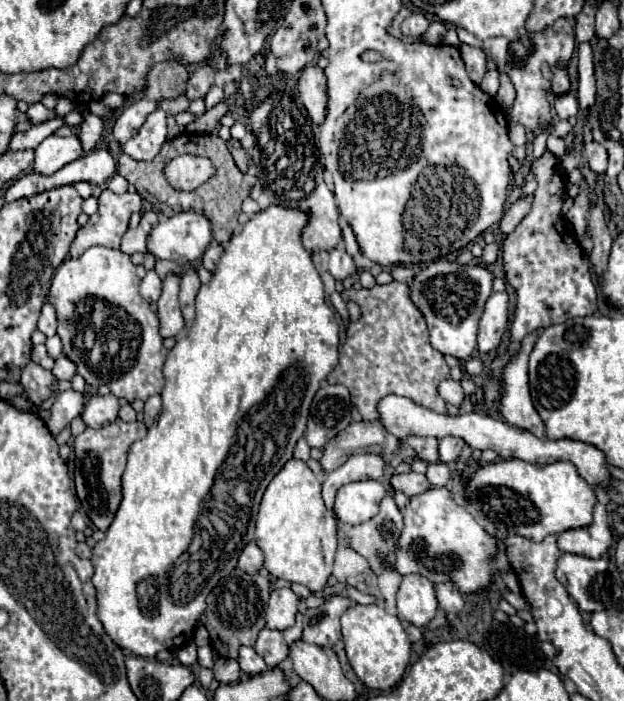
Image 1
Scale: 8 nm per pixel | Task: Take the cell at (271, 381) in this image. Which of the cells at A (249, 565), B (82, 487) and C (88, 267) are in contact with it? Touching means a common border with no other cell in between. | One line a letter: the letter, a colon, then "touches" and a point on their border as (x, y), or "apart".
A: touches (241, 551)
B: touches (121, 479)
C: touches (162, 372)

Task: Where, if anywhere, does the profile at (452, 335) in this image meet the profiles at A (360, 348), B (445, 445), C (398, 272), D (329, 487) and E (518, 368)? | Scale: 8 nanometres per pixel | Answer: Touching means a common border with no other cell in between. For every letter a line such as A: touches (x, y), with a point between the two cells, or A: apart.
A: touches (425, 322)
B: apart
C: touches (414, 276)
D: apart
E: apart

